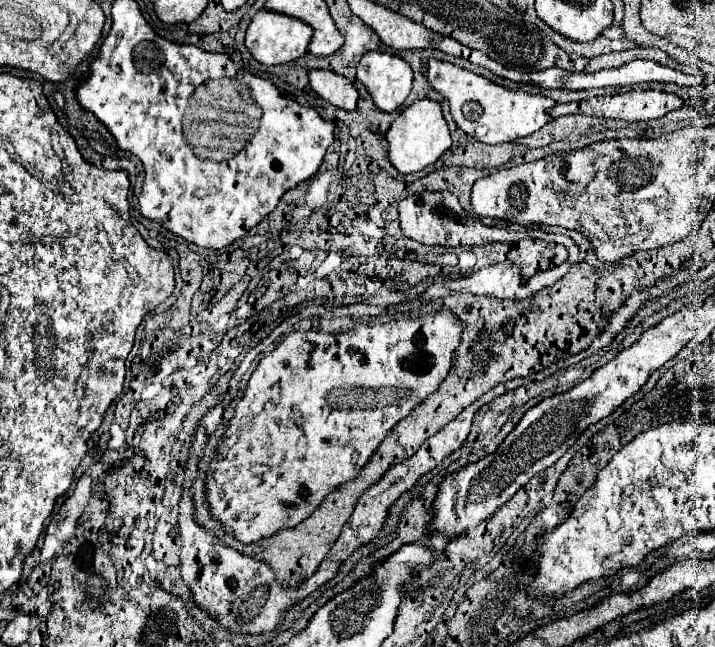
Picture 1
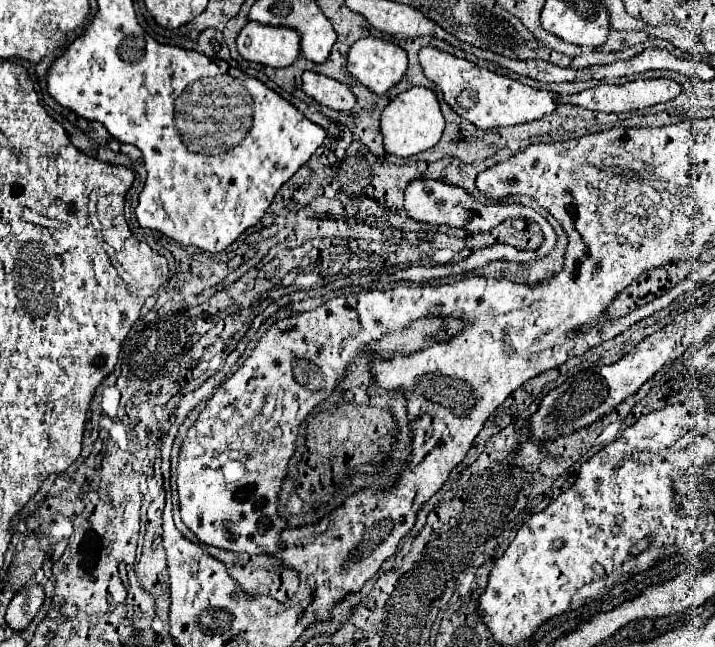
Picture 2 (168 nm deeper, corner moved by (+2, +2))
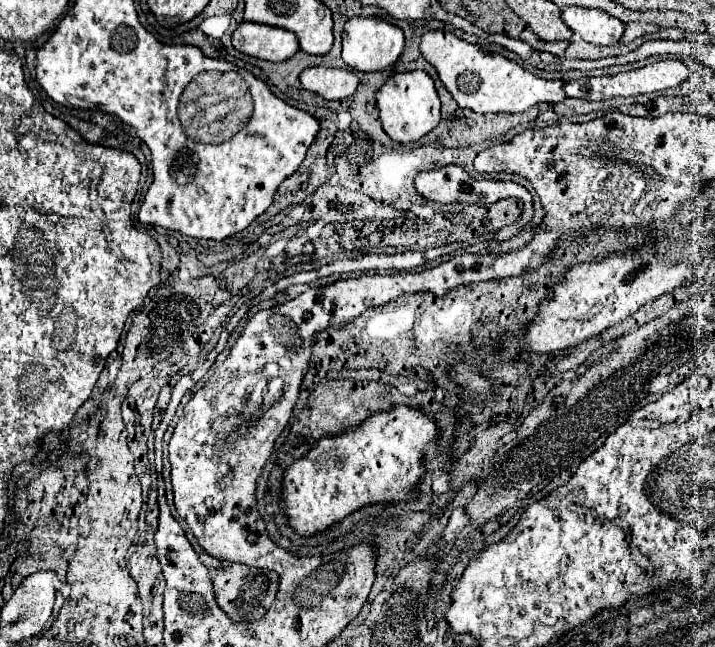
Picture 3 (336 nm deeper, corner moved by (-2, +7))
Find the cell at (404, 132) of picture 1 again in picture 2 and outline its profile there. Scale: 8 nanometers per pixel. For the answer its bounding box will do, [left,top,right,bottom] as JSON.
[381,87,445,159]

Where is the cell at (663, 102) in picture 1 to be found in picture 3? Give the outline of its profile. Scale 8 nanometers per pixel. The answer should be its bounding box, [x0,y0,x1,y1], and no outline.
[565,60,687,100]

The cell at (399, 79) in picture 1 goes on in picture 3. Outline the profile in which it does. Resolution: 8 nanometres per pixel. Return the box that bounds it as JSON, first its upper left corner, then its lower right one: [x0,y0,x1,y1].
[341,16,403,72]

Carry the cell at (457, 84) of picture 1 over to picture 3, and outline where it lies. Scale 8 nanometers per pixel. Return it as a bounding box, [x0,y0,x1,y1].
[421,30,565,114]

